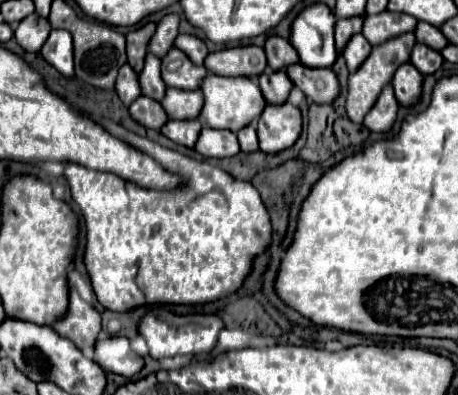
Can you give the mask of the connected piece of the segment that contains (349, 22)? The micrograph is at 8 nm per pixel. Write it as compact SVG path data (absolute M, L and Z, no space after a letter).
M341 18L335 24L335 42L337 42L337 50L343 50L345 42L355 34L361 32L361 24L363 18Z

